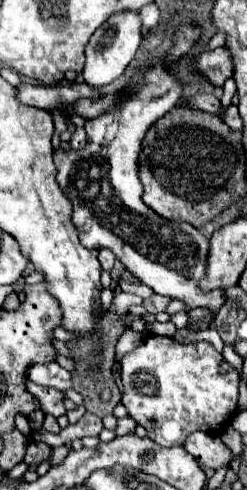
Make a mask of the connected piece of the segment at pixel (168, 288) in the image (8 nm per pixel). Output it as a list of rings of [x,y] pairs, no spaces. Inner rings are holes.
[[[185,23],[181,25],[175,35],[173,35],[173,45],[167,51],[167,59],[157,61],[153,65],[145,65],[143,77],[139,83],[127,83],[125,89],[121,89],[121,95],[125,95],[121,101],[117,101],[115,107],[109,107],[103,115],[97,119],[89,119],[85,123],[87,131],[87,145],[81,151],[75,149],[55,149],[53,151],[53,161],[57,165],[57,183],[61,185],[63,193],[73,205],[73,225],[79,231],[79,241],[87,249],[109,249],[115,253],[115,257],[123,263],[123,267],[135,275],[141,283],[149,285],[155,293],[165,295],[169,299],[181,299],[187,307],[187,311],[203,307],[213,313],[221,309],[225,303],[225,291],[223,289],[211,289],[203,291],[199,287],[199,281],[205,277],[205,265],[207,265],[207,255],[209,255],[209,239],[203,237],[193,225],[189,223],[177,223],[177,221],[167,221],[159,217],[151,207],[143,203],[143,185],[139,181],[139,153],[141,153],[141,141],[149,127],[161,119],[167,111],[171,111],[183,91],[181,81],[173,73],[173,65],[187,57],[191,47],[199,41],[201,27]]]

